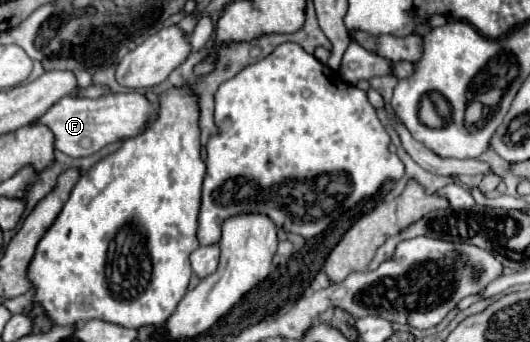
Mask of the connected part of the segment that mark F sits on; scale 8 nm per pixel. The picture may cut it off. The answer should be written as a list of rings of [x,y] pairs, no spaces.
[[[119,93],[119,95],[103,95],[99,99],[83,99],[83,97],[63,97],[53,103],[45,115],[35,119],[33,123],[47,125],[55,137],[55,149],[63,151],[69,157],[85,157],[93,155],[105,145],[137,135],[149,117],[155,117],[157,105],[149,103],[141,93]]]

